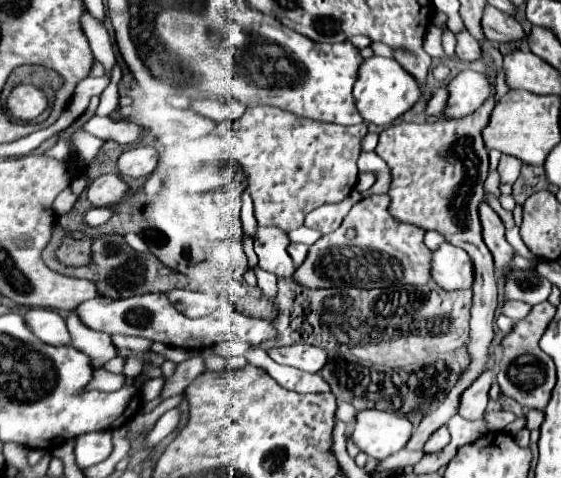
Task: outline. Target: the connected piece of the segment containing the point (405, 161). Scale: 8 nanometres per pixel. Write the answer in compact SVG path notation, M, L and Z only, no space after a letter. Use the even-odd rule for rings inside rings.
M494 60L486 64L486 76L492 84L492 94L488 100L472 114L462 116L458 120L444 120L434 124L394 124L380 134L380 142L376 146L376 154L390 166L392 170L392 190L390 196L390 212L396 220L418 224L420 228L438 230L446 242L460 246L468 252L474 266L474 284L472 284L472 318L470 318L470 342L468 352L472 356L472 364L462 374L460 382L450 390L446 402L432 414L424 416L420 426L412 432L406 450L422 450L428 436L444 426L454 414L458 406L460 392L476 380L486 370L486 350L494 336L494 316L498 308L498 284L494 274L494 260L490 250L482 240L482 228L478 218L478 206L484 200L484 180L488 176L488 150L482 142L482 128L488 124L490 112L494 108L496 98L496 76L498 66Z

